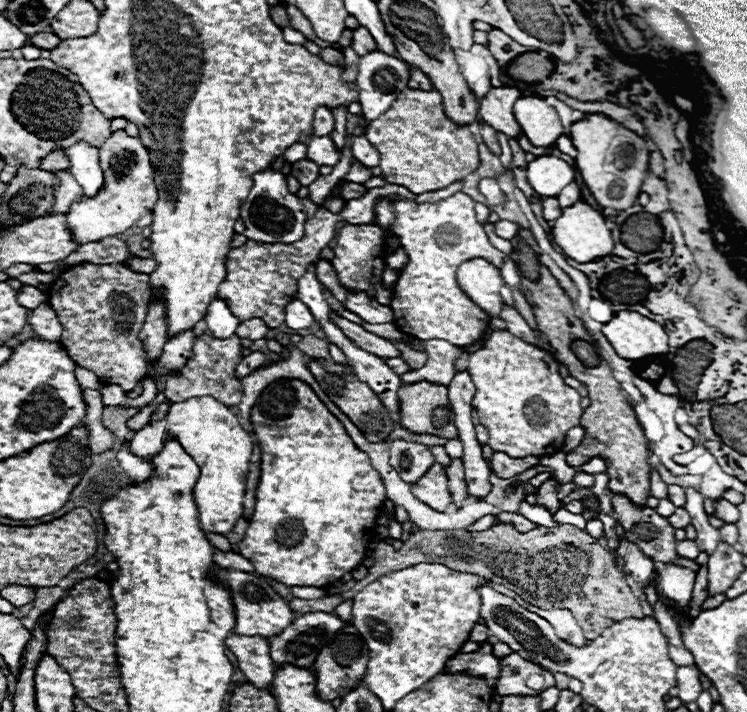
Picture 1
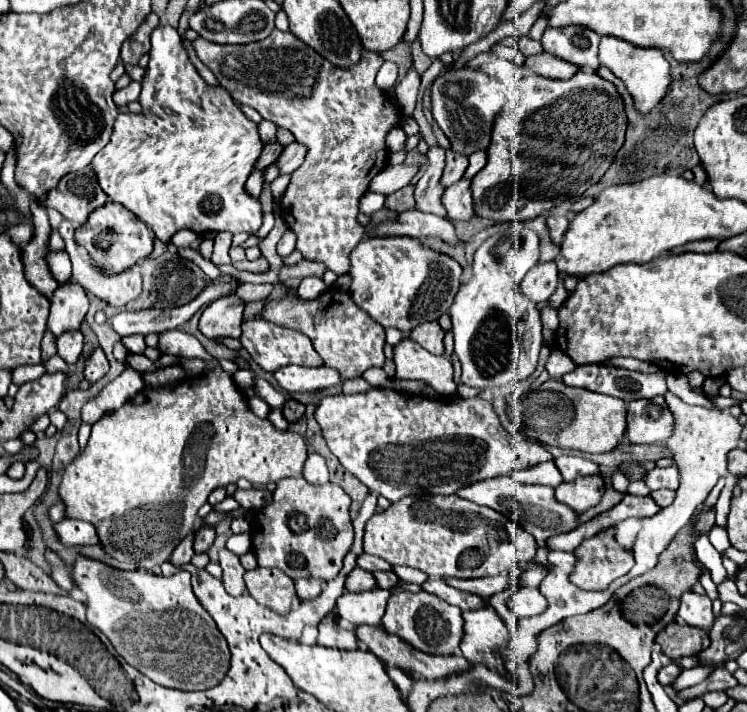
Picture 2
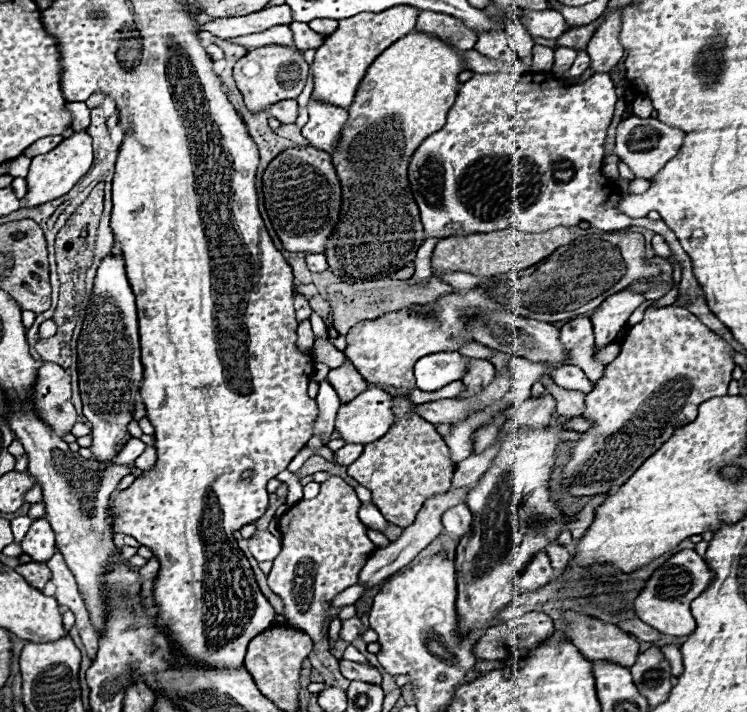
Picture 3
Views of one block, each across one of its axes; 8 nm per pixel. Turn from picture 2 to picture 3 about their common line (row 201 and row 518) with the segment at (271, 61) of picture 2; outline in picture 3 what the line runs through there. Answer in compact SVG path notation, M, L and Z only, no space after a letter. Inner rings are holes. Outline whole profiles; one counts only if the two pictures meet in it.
M330 476L326 482L322 482L320 494L314 500L300 500L294 504L278 522L278 528L282 532L282 552L274 560L272 572L268 574L268 586L274 594L278 594L284 602L284 620L300 630L304 630L314 644L322 642L326 638L328 622L332 620L332 614L328 612L332 606L332 600L346 588L358 584L358 574L362 566L366 564L368 556L374 552L374 544L366 536L366 526L358 518L360 500L352 486L348 486L342 478Z

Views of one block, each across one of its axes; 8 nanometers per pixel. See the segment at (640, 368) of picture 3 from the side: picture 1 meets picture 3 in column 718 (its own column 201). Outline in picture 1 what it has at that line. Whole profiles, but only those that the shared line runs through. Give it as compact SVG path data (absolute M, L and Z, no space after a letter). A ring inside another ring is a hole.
M234 334L228 340L218 340L212 336L200 336L194 342L194 354L190 358L190 362L180 370L182 376L176 378L172 374L164 376L158 380L158 390L166 392L166 398L170 402L184 402L188 398L194 396L214 396L216 400L222 400L226 406L236 406L242 398L242 386L240 380L234 378L234 370L238 366L238 362L242 360L240 356L242 346L240 346L240 338Z

